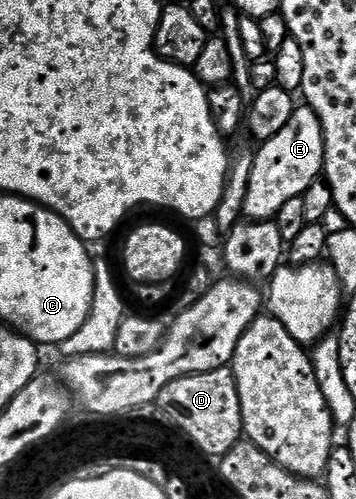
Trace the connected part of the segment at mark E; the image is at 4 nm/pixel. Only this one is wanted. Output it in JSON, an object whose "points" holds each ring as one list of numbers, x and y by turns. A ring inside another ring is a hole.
{"points":[[306,104,297,105,290,120,286,120,286,128,263,139,261,146,264,147,255,151,256,159,244,201,243,217,253,222,275,219,282,204,303,198,306,188,310,188,310,184,321,177,326,161,322,124]]}

